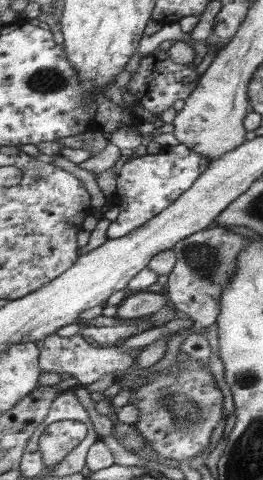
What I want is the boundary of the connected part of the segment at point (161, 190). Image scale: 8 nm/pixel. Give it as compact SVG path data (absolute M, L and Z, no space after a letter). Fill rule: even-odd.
M181 143L163 148L157 154L145 154L126 161L120 167L116 178L115 196L112 198L112 204L119 207L119 215L110 223L107 237L111 239L125 237L153 220L189 191L210 163L210 159Z

